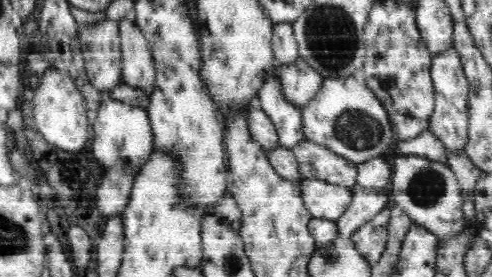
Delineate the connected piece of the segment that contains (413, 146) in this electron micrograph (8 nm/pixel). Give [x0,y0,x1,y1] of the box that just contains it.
[398,127,450,163]

